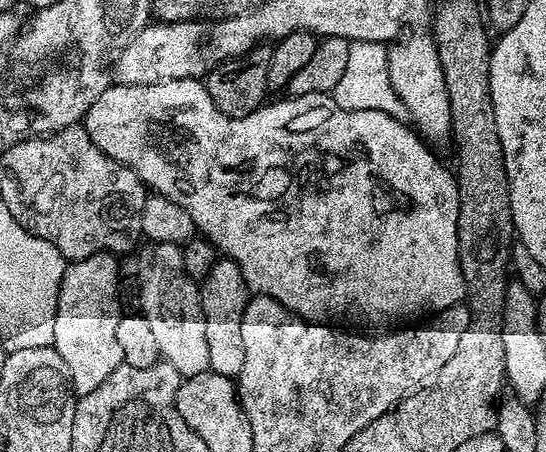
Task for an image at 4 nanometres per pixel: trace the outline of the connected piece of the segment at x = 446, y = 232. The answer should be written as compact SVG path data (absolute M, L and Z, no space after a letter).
M197 78L158 84L113 82L107 90L103 90L103 94L99 94L99 98L95 98L95 102L91 102L83 127L91 142L95 142L103 154L127 166L150 193L171 198L175 206L187 210L194 229L210 240L222 257L234 260L239 270L243 270L250 293L275 298L275 302L302 320L333 322L336 316L346 316L357 324L393 324L396 320L409 320L413 315L424 317L426 314L436 314L462 303L466 295L463 274L457 261L459 190L456 175L437 161L436 154L413 134L414 129L404 119L383 114L379 110L343 110L343 106L335 103L329 94L289 96L284 99L274 104L265 102L246 117L229 118L215 108L206 85Z

